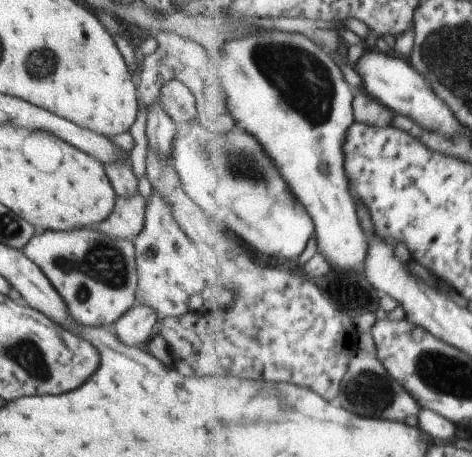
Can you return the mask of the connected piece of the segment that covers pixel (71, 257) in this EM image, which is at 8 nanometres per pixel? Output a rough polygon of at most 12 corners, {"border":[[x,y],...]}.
{"border":[[91,228],[21,250],[84,326],[136,304],[134,242]]}

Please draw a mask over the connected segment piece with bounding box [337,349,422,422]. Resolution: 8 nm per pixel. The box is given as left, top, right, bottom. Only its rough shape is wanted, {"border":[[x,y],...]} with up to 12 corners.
{"border":[[363,349],[337,403],[354,414],[406,422],[421,404]]}

